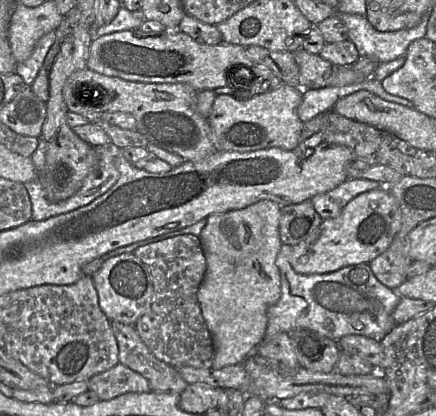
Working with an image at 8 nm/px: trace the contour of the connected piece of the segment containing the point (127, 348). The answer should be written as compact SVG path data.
M111 321L118 344L119 363L141 374L154 392L182 393L189 385L177 368L156 358L134 326Z

